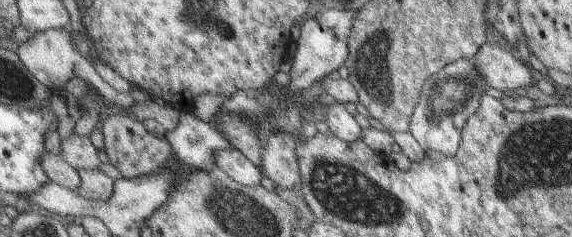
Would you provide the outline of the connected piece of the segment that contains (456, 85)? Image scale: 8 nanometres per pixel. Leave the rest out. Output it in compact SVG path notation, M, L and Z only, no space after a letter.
M467 55L448 63L448 66L444 66L444 70L438 74L432 74L424 82L418 104L414 106L414 112L408 124L411 127L409 133L418 142L424 154L438 152L445 157L455 154L461 139L462 127L471 115L470 110L463 103L463 98L468 98L466 86L474 86L474 76L473 64L470 55Z

